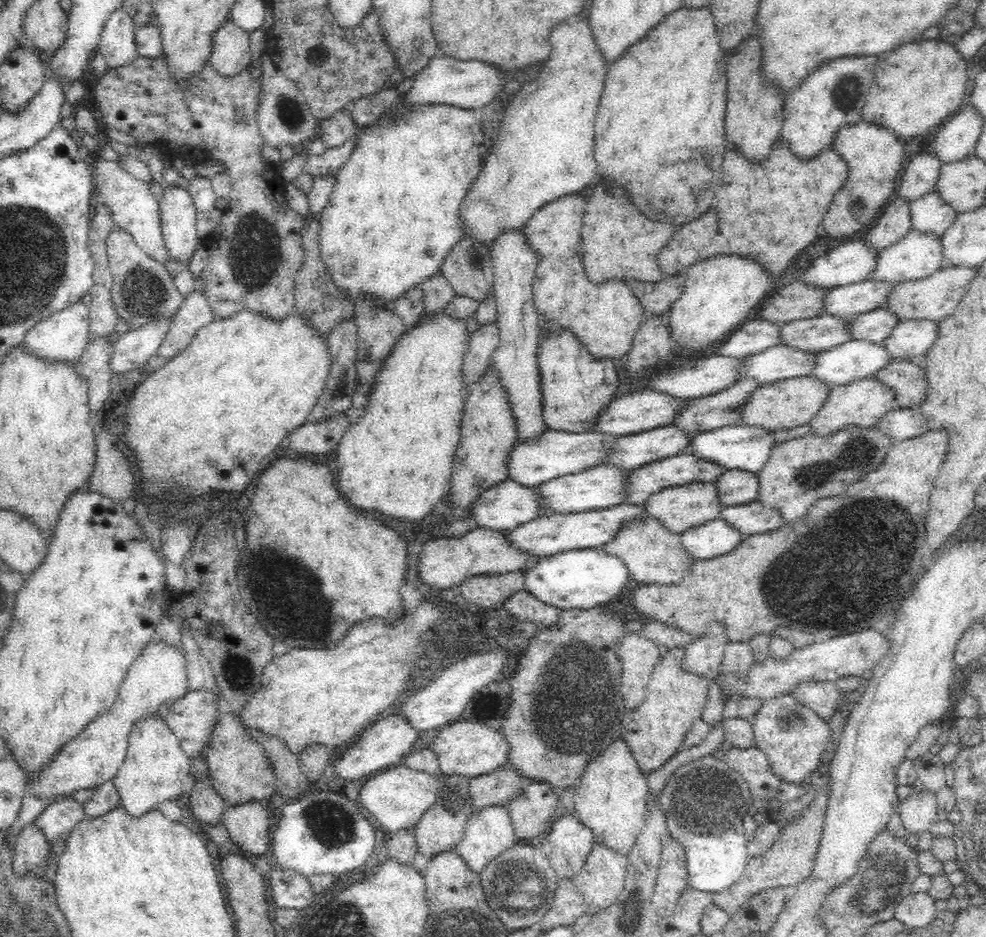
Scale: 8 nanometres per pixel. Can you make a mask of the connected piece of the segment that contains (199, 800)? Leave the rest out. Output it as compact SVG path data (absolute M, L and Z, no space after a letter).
M202 774L196 777L190 802L192 802L192 812L200 822L206 822L210 826L224 822L228 804L215 793L209 784L204 782Z

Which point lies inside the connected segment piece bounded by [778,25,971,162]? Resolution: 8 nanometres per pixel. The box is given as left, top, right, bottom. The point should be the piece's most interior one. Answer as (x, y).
(911, 91)

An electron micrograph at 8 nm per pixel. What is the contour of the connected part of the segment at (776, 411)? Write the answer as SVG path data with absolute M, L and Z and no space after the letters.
M812 374L790 377L773 383L767 383L753 392L750 402L746 405L740 424L762 426L776 429L788 429L809 424L818 412L826 406L830 396L831 385Z

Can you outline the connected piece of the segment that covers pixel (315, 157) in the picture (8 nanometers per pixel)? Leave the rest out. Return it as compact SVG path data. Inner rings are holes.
M373 123L357 125L354 134L348 140L337 147L330 147L323 154L307 154L306 162L302 162L302 172L317 176L335 177L338 170L349 159L349 154L355 149L360 134L368 127L373 127Z

